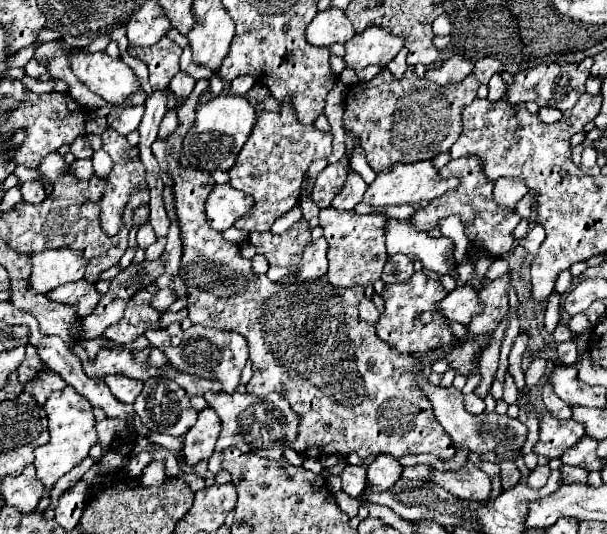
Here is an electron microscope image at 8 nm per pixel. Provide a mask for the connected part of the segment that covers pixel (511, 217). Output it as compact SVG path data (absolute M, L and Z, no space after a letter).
M461 157L455 161L449 161L445 167L439 169L439 177L447 179L447 177L457 177L461 183L459 187L447 191L445 195L433 199L425 209L417 209L411 219L407 219L417 231L431 231L433 227L439 227L439 223L449 217L449 215L459 215L461 223L465 227L465 235L471 241L471 245L479 245L479 249L491 257L501 257L507 251L513 249L515 237L513 237L513 229L517 227L517 223L521 221L519 213L515 211L503 211L501 207L495 207L495 201L491 199L491 191L493 191L493 183L483 175L481 167L479 167L479 159L471 159L469 157Z

